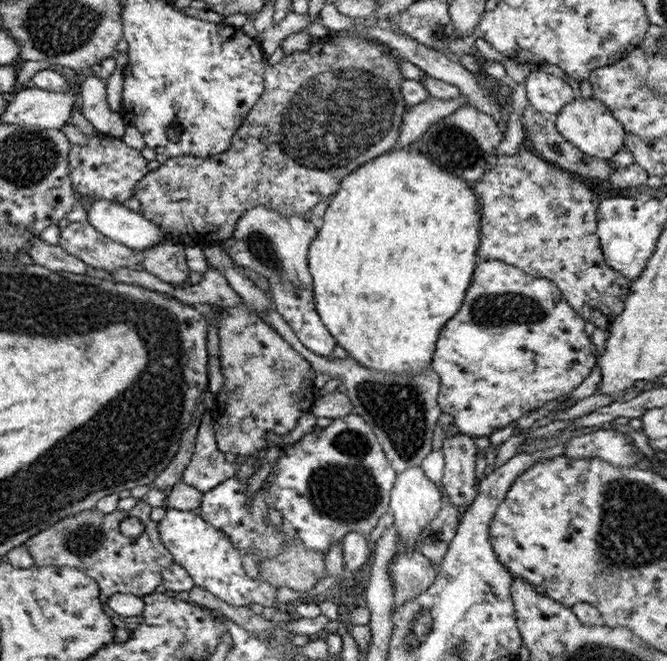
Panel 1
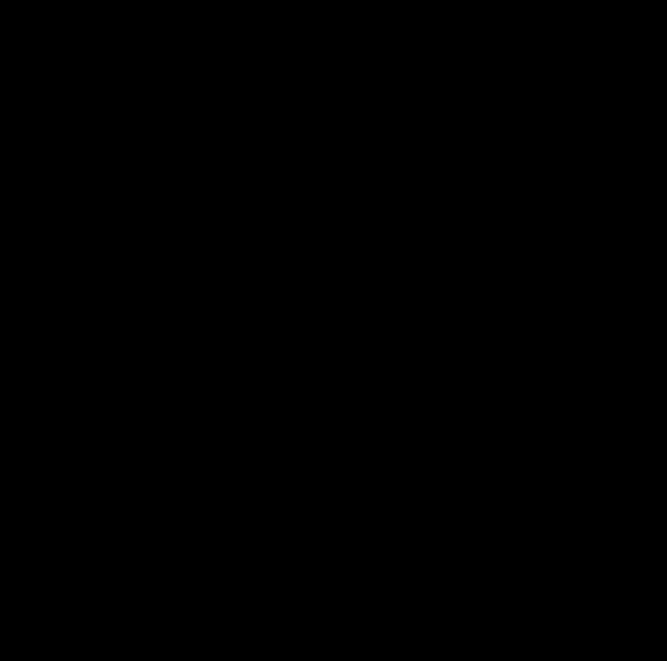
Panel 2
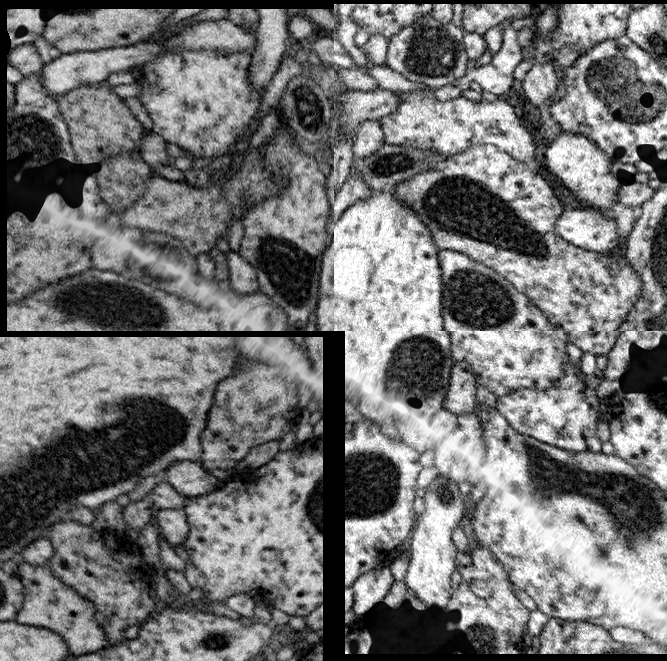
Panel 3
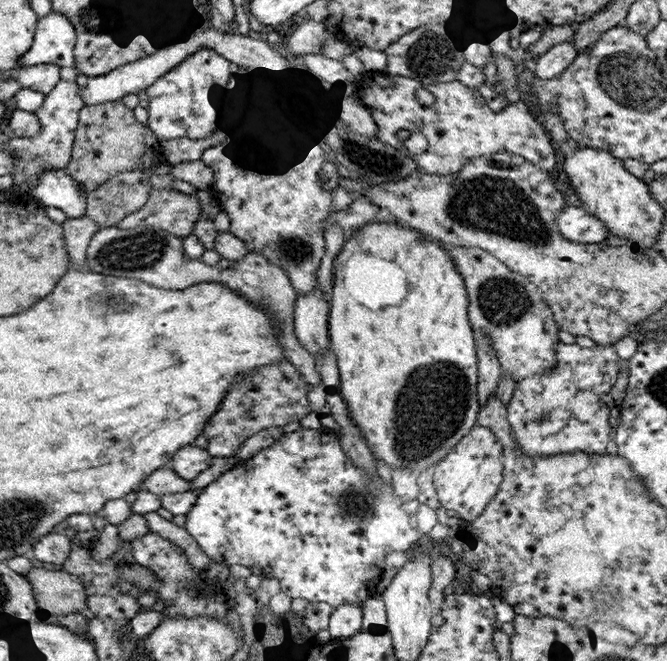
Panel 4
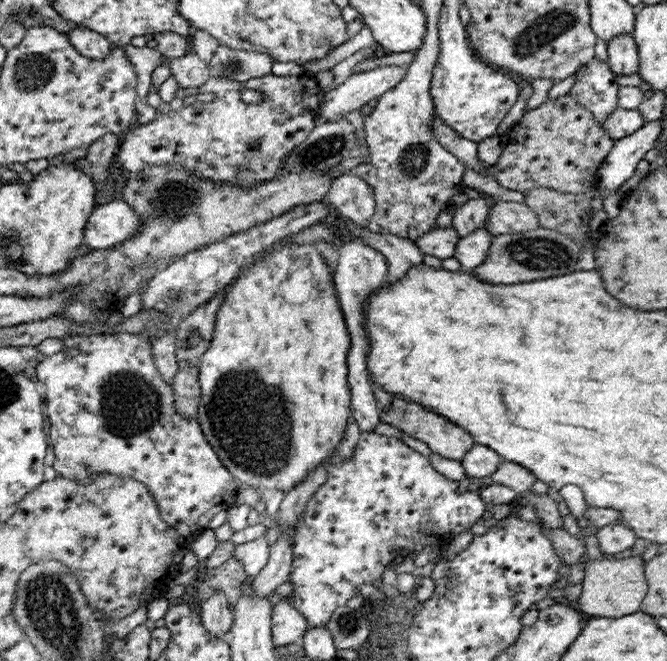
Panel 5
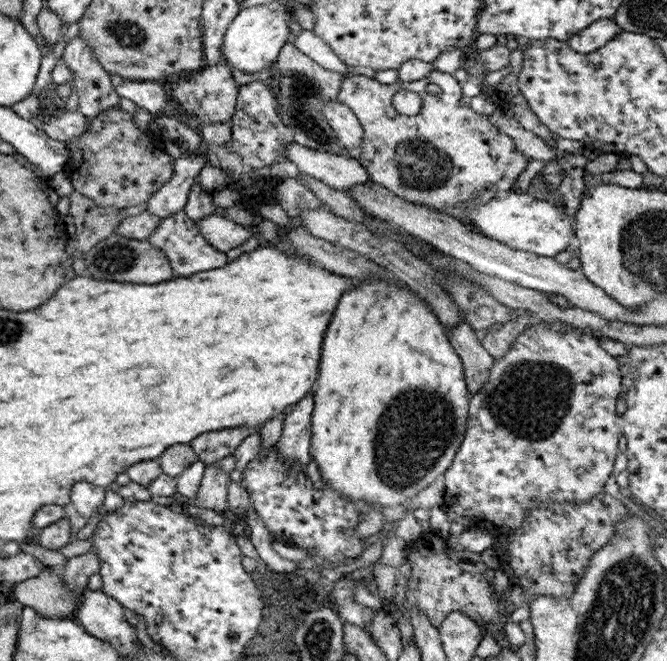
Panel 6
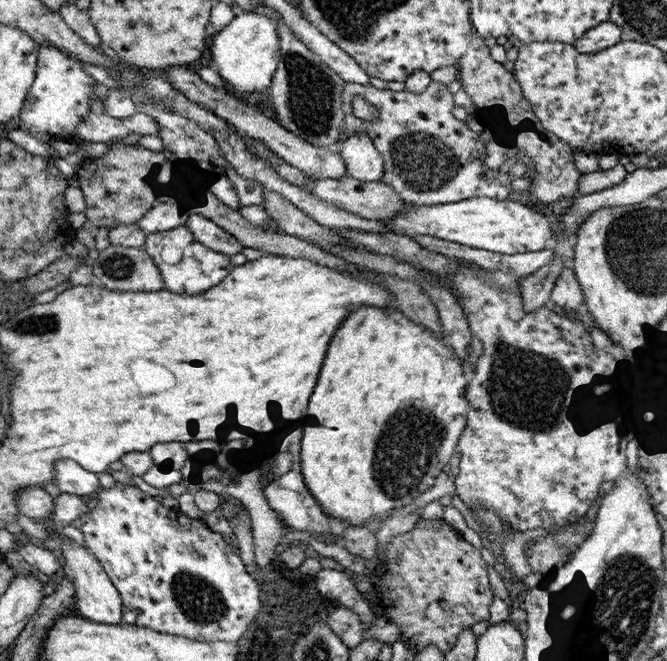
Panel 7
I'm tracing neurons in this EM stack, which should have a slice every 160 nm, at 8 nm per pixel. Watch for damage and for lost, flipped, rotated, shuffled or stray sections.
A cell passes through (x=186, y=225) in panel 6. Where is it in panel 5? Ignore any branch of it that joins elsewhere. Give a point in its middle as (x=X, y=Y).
(x=470, y=250)

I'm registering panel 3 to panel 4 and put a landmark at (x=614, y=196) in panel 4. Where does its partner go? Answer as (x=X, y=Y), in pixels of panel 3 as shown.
(x=601, y=202)

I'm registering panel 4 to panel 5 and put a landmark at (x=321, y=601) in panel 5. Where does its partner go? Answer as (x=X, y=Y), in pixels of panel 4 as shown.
(x=343, y=598)

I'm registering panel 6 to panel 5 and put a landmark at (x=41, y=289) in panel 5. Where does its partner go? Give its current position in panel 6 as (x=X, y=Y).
(x=625, y=289)

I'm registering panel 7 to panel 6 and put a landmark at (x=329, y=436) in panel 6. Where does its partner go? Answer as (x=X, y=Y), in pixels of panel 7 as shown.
(x=326, y=437)

